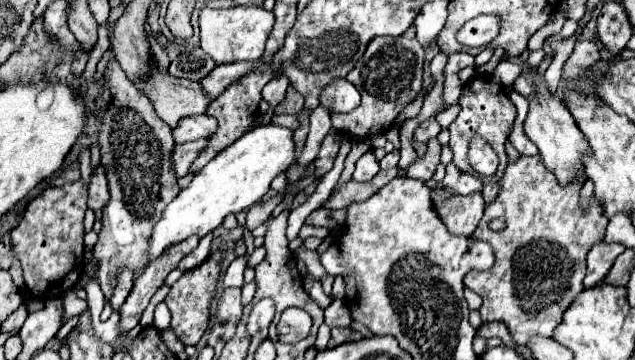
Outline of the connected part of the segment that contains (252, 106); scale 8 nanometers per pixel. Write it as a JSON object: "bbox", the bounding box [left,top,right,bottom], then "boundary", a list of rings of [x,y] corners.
{"bbox":[190,72,274,172],"boundary":[[[266,72],[266,74],[248,74],[248,76],[244,76],[240,82],[236,82],[236,84],[232,84],[226,92],[222,92],[216,100],[212,100],[210,102],[210,106],[208,106],[208,110],[206,110],[206,114],[208,116],[214,116],[216,120],[218,120],[218,124],[220,124],[220,128],[216,130],[216,134],[212,134],[210,138],[208,138],[208,146],[200,152],[200,156],[196,158],[196,162],[192,164],[192,168],[190,168],[190,172],[198,172],[204,164],[208,164],[208,160],[212,160],[222,148],[226,148],[228,144],[232,144],[236,138],[240,138],[244,132],[246,132],[246,128],[254,122],[254,118],[258,116],[258,104],[260,104],[260,92],[262,92],[262,88],[264,88],[264,84],[266,82],[270,82],[274,76],[270,74],[270,72]]]}

